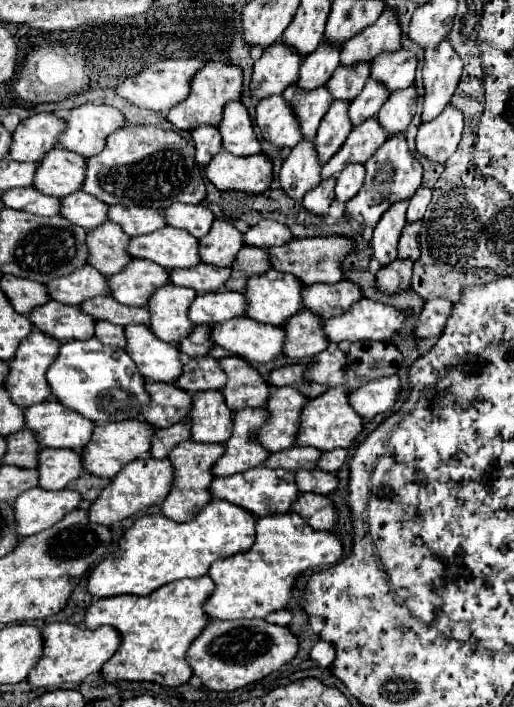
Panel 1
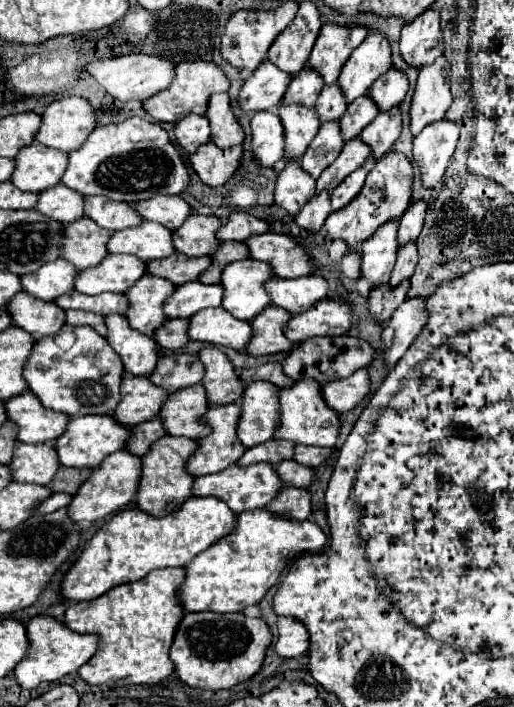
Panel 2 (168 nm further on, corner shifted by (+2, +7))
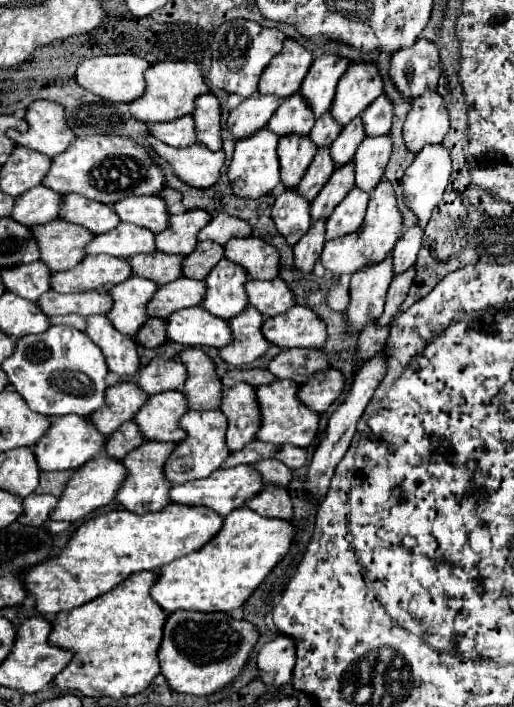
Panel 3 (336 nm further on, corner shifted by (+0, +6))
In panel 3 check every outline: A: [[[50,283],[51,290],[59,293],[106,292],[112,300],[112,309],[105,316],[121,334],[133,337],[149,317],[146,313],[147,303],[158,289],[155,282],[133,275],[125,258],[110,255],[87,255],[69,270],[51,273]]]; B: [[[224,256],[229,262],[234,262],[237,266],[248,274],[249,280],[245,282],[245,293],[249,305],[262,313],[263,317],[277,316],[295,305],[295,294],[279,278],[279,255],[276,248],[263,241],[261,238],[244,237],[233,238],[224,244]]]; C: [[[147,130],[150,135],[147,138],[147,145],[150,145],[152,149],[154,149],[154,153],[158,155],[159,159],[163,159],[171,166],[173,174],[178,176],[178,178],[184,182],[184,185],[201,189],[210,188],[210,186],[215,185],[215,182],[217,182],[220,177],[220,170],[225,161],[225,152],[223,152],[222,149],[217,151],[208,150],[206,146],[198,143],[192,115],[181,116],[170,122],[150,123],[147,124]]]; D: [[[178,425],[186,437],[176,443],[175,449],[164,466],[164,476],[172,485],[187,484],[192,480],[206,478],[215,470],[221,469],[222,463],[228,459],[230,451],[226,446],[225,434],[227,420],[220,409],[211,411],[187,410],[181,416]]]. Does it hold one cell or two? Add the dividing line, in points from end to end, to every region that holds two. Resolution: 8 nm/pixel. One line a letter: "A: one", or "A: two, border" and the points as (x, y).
A: two, border (133, 275), (120, 281), (106, 292)
B: two, border (278, 277), (271, 279), (249, 279)
C: two, border (150, 136), (176, 148), (185, 147), (196, 141)
D: one

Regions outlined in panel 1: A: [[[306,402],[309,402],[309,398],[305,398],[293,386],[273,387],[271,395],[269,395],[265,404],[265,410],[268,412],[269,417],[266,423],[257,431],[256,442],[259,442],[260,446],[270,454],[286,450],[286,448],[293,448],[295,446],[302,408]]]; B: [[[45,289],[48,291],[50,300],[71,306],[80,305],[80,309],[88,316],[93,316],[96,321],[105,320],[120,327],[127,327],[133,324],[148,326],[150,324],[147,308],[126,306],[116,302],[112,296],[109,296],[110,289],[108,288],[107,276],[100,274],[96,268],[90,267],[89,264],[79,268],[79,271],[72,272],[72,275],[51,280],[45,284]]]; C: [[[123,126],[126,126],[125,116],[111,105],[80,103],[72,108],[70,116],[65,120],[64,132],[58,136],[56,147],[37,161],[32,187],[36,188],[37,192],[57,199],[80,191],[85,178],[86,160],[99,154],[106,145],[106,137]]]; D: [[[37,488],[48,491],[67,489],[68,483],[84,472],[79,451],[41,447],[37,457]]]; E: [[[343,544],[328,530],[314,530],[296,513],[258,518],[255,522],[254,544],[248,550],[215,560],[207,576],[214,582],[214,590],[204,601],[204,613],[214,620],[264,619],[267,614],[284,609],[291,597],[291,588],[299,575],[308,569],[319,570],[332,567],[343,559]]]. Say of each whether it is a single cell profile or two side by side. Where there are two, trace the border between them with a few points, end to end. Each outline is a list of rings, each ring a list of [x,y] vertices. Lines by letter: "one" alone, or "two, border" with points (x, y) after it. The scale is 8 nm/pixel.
A: one
B: two, border (108, 295), (98, 295), (86, 299), (80, 305)
C: two, border (56, 147), (63, 147), (79, 153), (86, 159)
D: one
E: one

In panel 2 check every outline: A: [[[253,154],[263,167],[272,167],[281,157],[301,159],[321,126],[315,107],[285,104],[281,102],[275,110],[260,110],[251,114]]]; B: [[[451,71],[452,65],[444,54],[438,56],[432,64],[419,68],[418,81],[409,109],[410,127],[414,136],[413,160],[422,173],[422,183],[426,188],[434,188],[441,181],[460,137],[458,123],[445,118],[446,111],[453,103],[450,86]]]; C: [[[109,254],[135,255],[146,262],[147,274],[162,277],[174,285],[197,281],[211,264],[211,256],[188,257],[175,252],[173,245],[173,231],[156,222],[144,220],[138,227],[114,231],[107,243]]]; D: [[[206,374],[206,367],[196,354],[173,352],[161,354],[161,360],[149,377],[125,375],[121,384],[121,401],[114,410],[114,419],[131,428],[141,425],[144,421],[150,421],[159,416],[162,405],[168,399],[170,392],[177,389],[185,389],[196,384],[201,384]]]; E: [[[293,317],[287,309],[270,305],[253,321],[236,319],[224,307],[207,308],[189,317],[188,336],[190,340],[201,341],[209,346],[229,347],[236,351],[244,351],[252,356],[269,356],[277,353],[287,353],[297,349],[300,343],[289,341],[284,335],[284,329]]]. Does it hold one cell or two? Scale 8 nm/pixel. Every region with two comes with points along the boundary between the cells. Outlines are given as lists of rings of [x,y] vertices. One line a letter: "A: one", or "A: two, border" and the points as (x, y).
A: two, border (275, 110), (282, 124), (285, 155)
B: two, border (444, 118), (442, 117), (426, 124), (414, 136)
C: two, border (174, 252), (162, 258), (153, 258), (146, 262)
D: two, border (148, 378), (159, 386), (169, 392)
E: two, border (251, 322), (252, 337), (243, 350)

